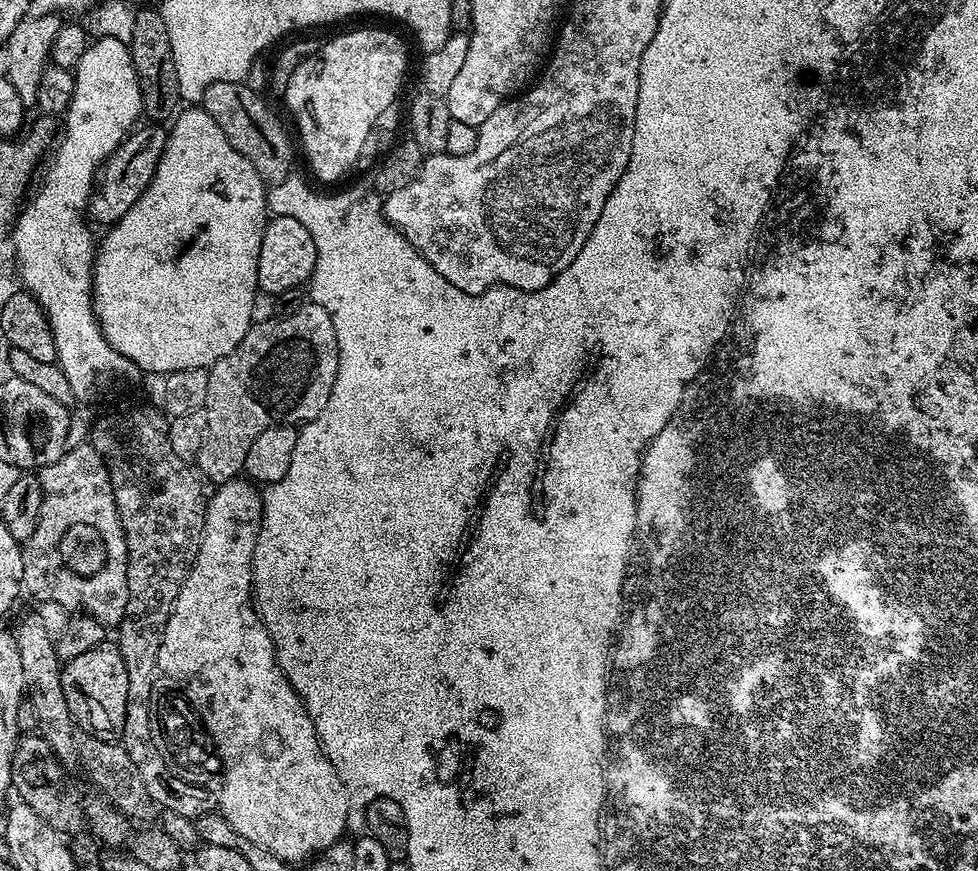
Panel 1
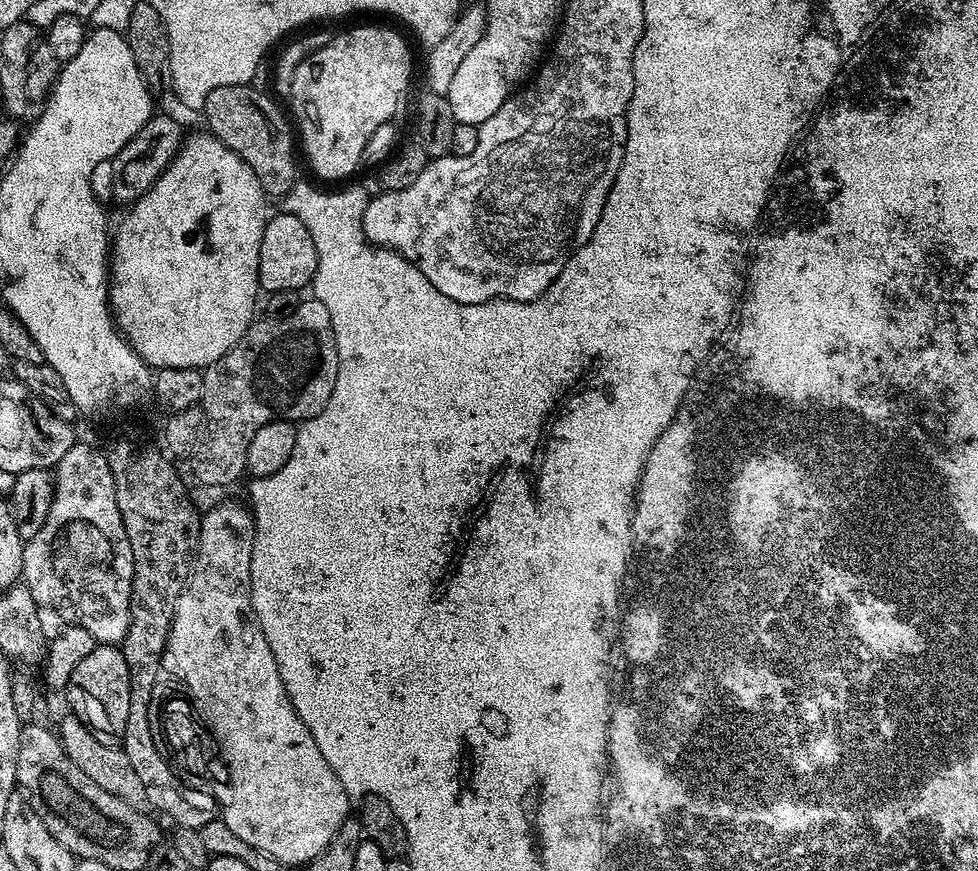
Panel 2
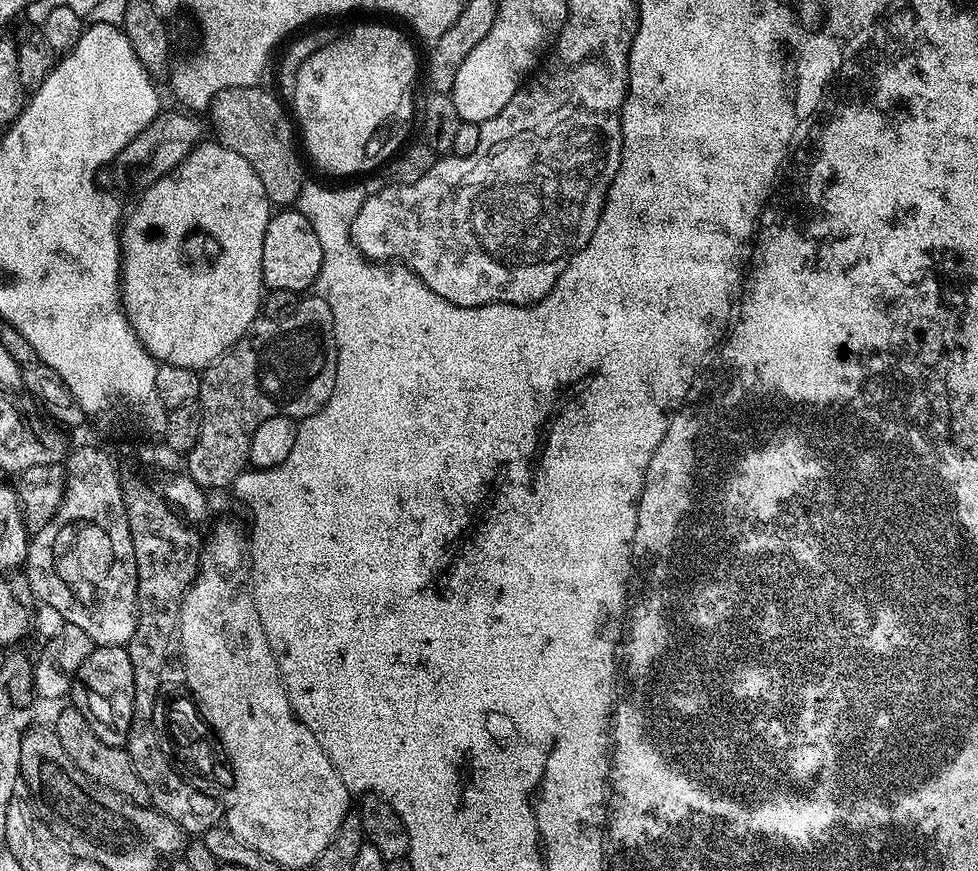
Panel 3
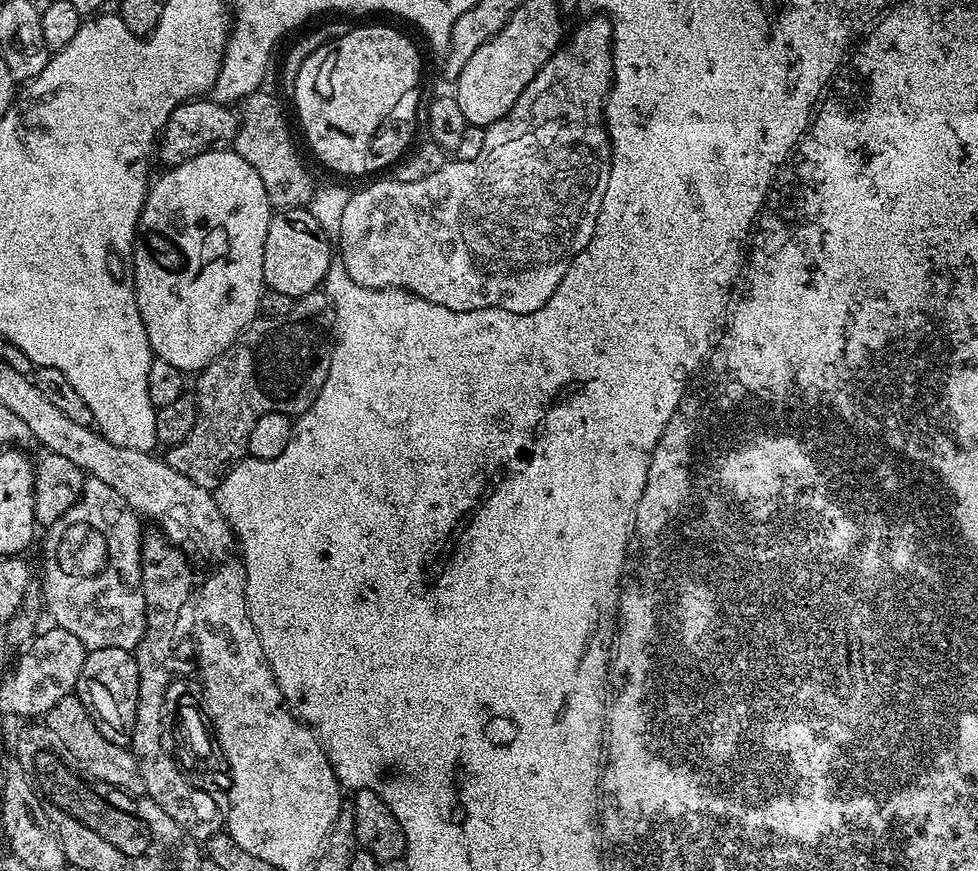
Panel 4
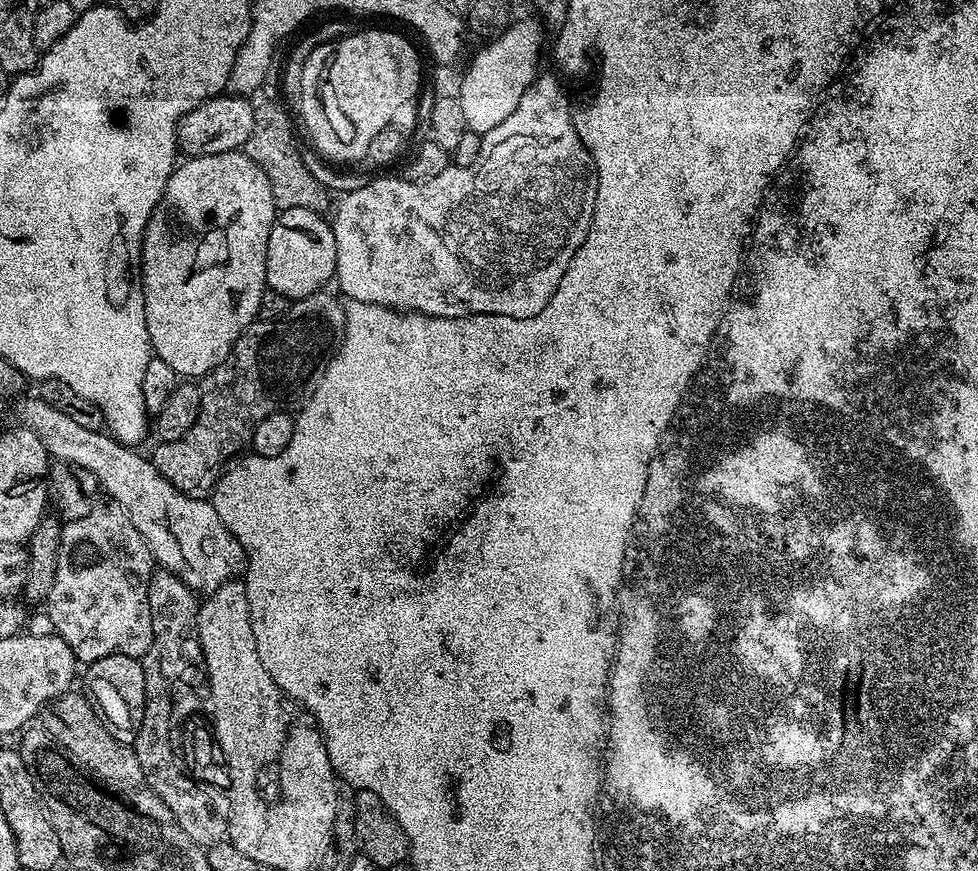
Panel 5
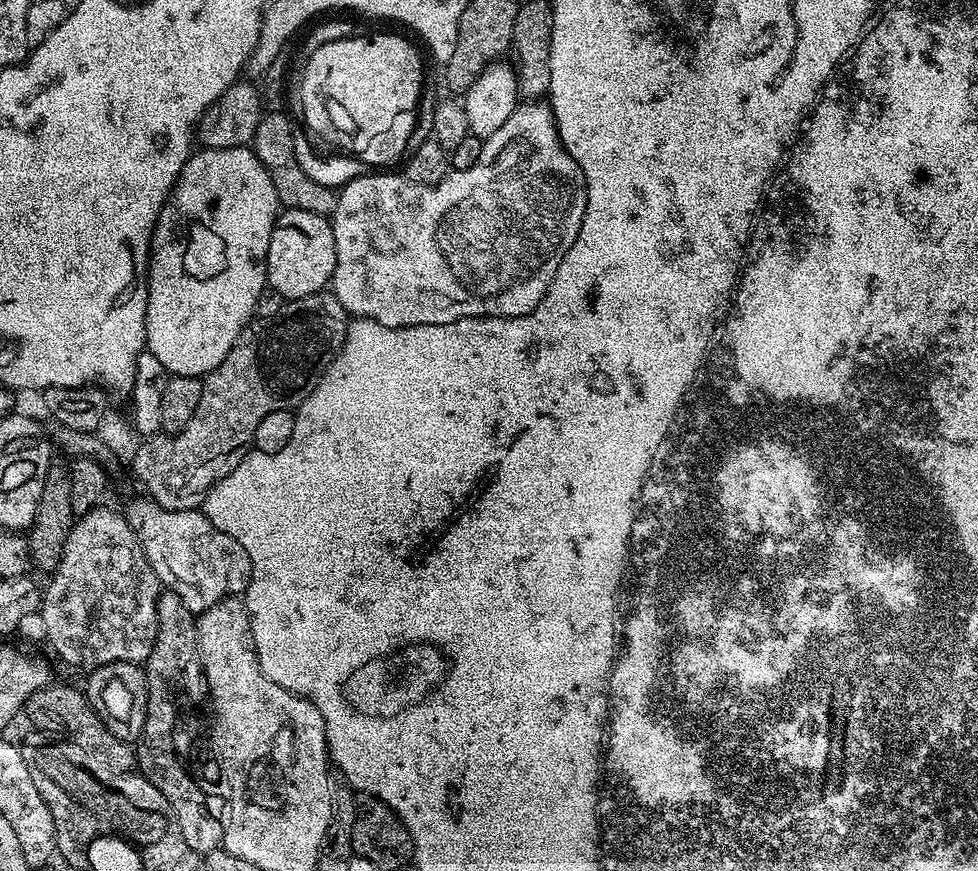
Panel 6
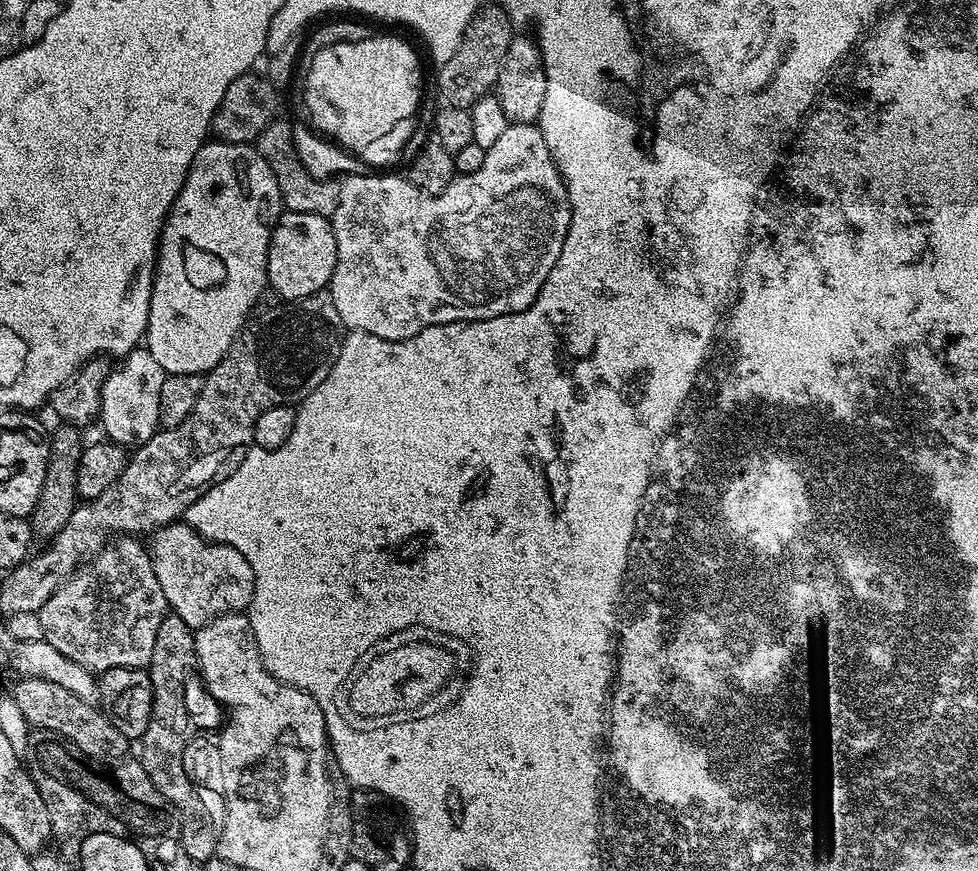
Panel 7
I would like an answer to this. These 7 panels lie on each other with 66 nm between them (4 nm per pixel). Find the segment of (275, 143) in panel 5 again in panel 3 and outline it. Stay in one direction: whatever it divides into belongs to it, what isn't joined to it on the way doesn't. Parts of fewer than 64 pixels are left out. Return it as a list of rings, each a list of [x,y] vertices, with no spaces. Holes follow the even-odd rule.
[[[264,86],[227,88],[213,96],[210,105],[212,122],[217,130],[215,137],[254,166],[254,174],[258,174],[262,190],[266,190],[266,198],[273,206],[295,205],[306,183],[305,161],[298,151],[298,136],[289,113],[287,116],[283,107],[285,105],[271,91],[268,93]]]

